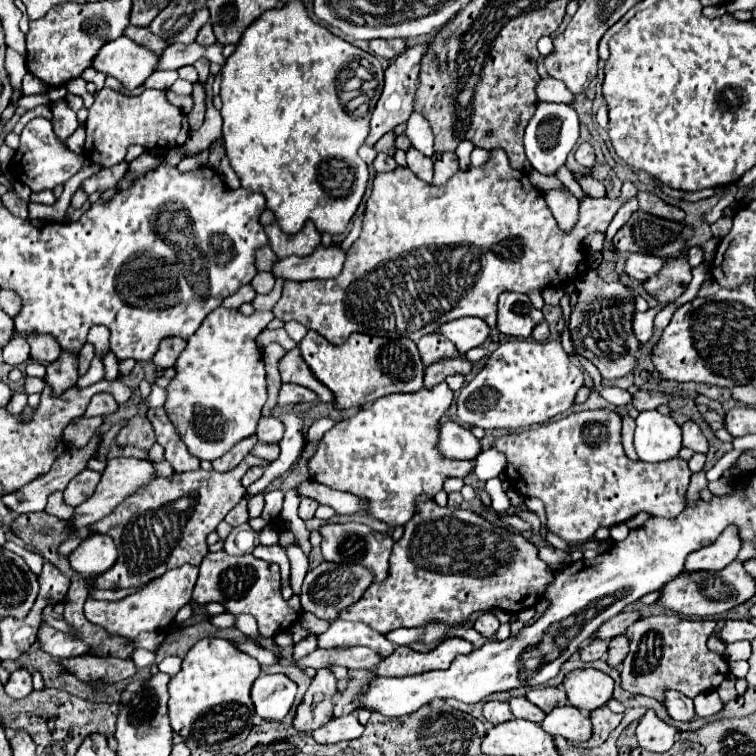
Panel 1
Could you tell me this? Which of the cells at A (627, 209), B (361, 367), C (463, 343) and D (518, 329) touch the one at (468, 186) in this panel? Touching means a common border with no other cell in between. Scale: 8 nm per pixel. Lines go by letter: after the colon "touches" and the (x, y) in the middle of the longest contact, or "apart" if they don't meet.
A: touches (617, 211)
B: touches (360, 333)
C: touches (464, 317)
D: touches (498, 299)

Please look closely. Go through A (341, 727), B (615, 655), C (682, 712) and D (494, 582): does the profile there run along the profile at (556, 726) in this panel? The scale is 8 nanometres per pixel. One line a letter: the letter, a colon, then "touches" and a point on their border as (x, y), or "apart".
A: apart
B: apart
C: apart
D: apart

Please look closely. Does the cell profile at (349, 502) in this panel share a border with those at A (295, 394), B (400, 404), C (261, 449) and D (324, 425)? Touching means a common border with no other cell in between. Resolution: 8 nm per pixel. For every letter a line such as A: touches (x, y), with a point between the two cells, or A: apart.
A: apart
B: touches (342, 491)
C: apart
D: apart

